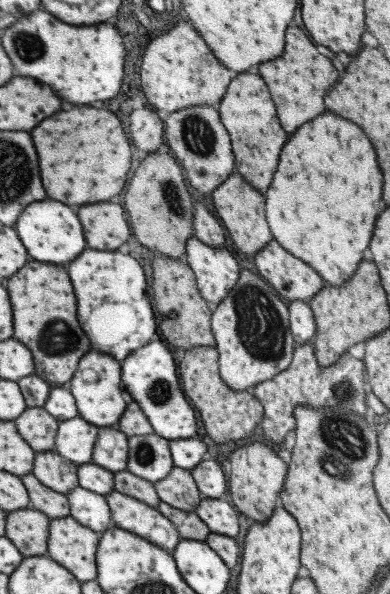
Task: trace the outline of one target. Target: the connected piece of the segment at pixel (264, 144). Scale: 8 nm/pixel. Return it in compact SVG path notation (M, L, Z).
M237 74L225 87L225 93L216 108L219 120L230 140L230 148L235 159L234 170L254 189L264 193L275 172L279 150L287 138L287 134L279 126L265 82L257 74Z

